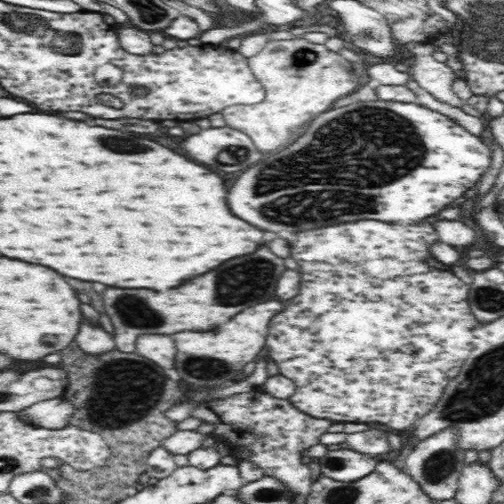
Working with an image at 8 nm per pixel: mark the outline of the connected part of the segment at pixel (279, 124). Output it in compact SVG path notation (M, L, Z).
M306 39L270 42L256 56L248 58L248 64L263 84L266 100L256 106L248 106L246 110L222 110L221 113L230 128L246 132L262 152L290 144L294 128L326 112L338 98L358 87L359 76L352 70L352 62L340 53L328 50L324 44L311 43Z

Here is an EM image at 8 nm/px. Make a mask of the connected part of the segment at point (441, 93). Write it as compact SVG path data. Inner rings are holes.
M406 44L406 52L412 52L414 62L410 64L410 76L435 99L452 107L462 108L465 105L451 88L456 79L454 70L441 61L436 61L430 54L424 54L422 44Z

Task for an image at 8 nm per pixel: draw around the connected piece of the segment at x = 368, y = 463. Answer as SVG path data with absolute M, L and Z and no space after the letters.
M354 449L328 451L319 458L321 475L343 483L356 482L375 472L378 460Z

